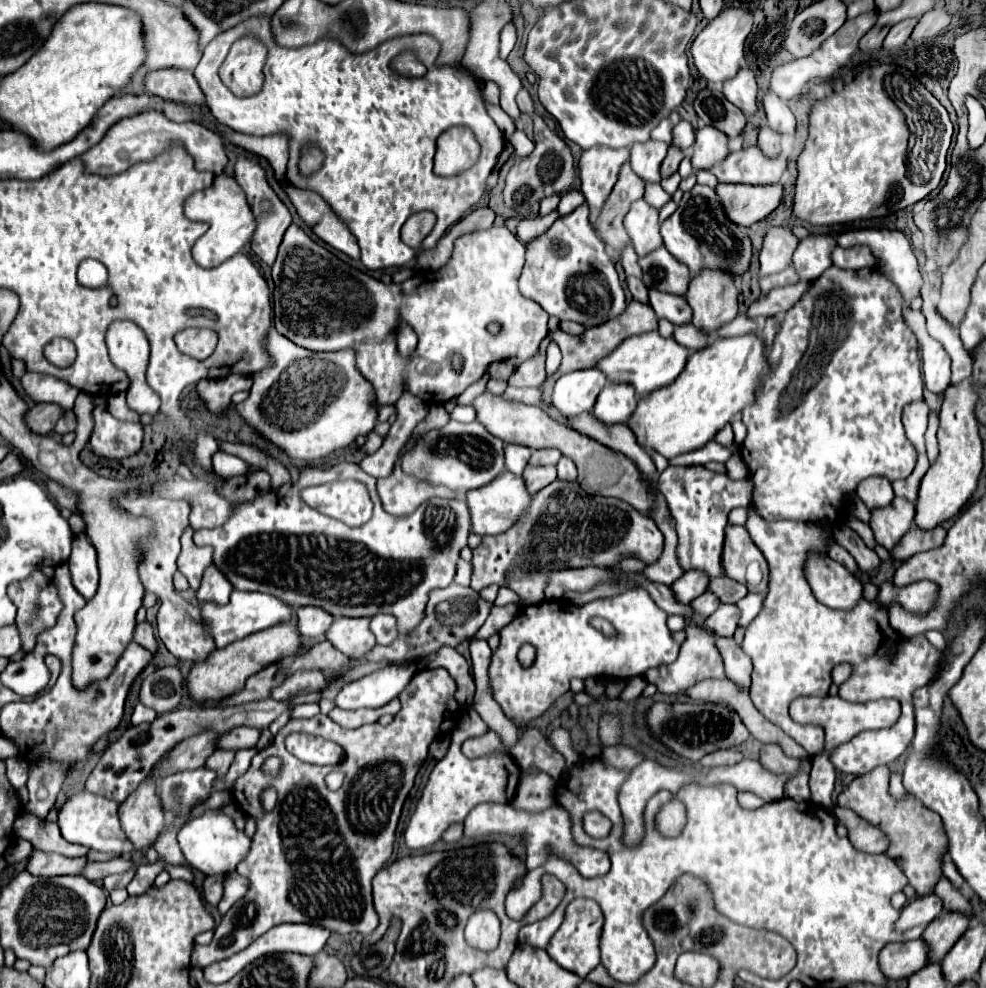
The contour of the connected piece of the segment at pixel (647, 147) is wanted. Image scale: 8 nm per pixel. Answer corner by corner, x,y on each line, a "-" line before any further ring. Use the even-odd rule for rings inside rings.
647,140
643,144
633,144
631,148
631,168
645,182
661,182
659,166
667,154
667,144
659,140

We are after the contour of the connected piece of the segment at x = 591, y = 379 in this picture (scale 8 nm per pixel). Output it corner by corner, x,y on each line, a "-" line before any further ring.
599,368
575,370
563,374
553,390
553,404
565,416
575,416
579,412
589,412
595,406
595,400
605,386
607,378

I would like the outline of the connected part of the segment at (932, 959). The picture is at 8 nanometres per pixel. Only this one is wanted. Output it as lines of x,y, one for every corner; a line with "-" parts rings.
943,912
923,932
923,940
929,952
929,964
939,964
961,934
969,928
969,916
957,912

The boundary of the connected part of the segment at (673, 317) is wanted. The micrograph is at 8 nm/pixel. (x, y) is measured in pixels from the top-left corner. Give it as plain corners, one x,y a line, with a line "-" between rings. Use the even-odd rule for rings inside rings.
649,290
649,304
655,310
657,318
667,318
675,326
689,324
693,318
691,306
685,302
685,296
675,296
659,290

